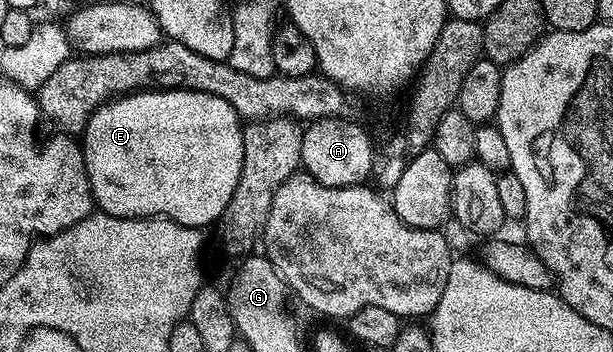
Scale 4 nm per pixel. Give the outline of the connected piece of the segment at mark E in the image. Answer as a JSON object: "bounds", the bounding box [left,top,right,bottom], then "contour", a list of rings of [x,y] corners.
{"bounds":[81,90,243,228],"contour":[[[196,90],[132,92],[103,103],[91,114],[81,135],[94,205],[118,218],[168,218],[196,228],[218,223],[241,176],[243,128],[238,112],[229,103]]]}

